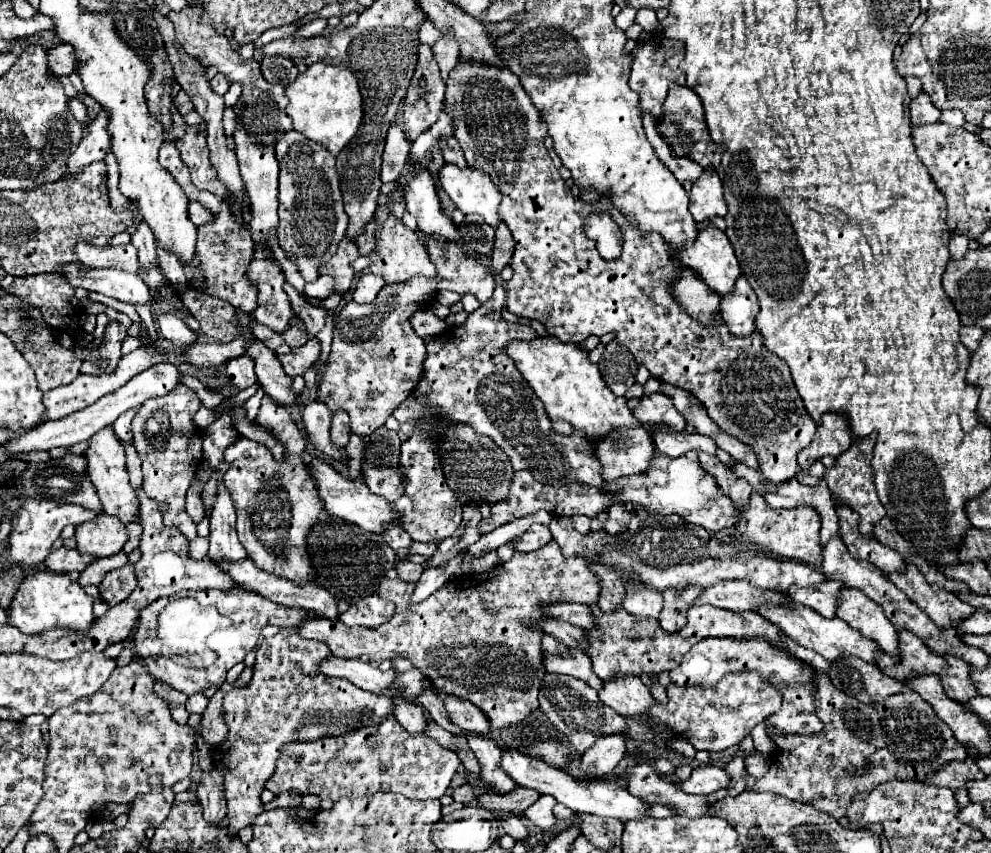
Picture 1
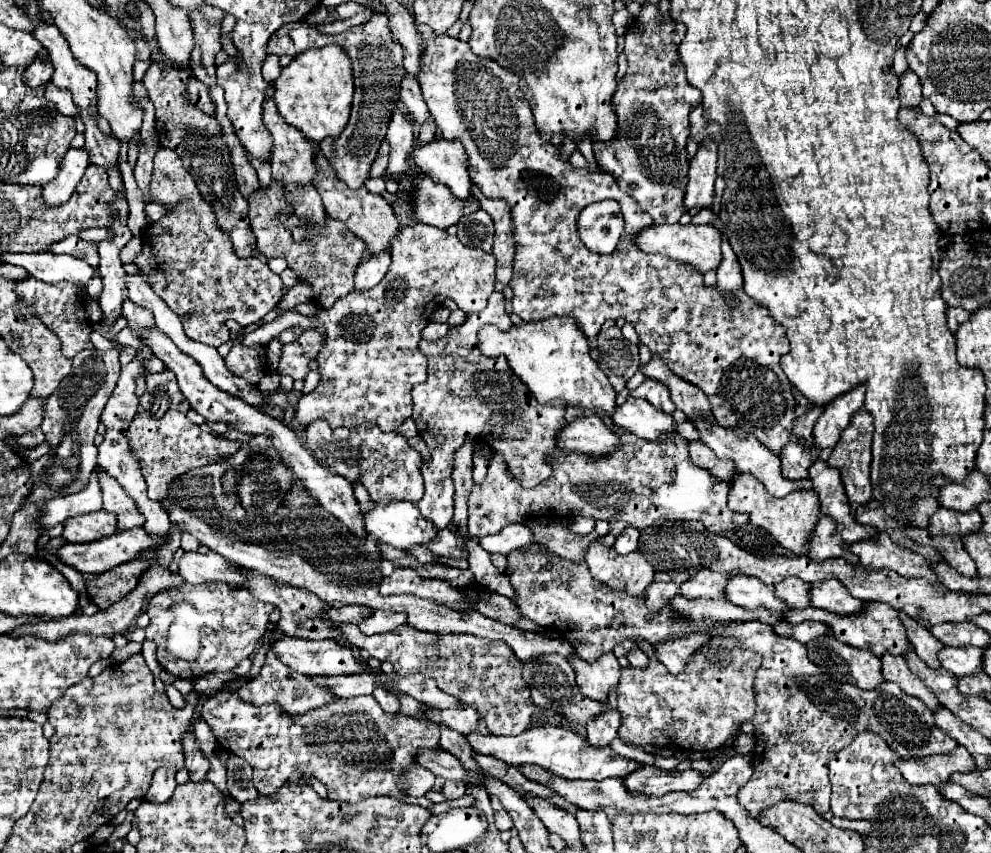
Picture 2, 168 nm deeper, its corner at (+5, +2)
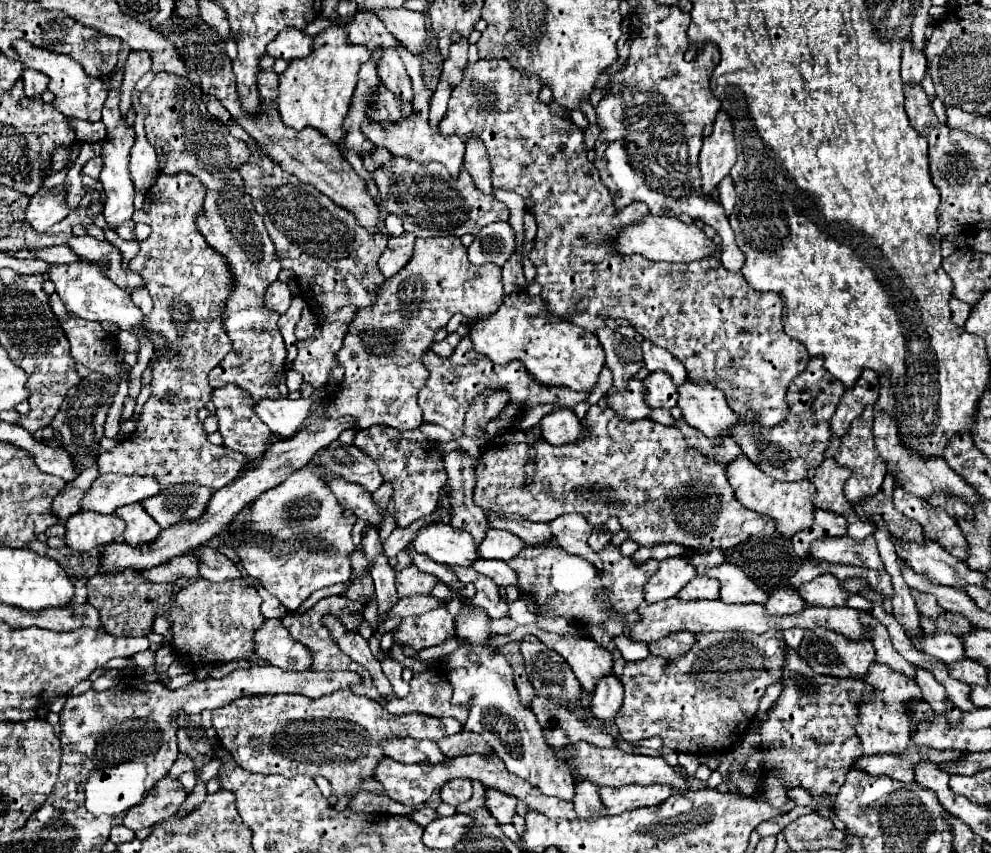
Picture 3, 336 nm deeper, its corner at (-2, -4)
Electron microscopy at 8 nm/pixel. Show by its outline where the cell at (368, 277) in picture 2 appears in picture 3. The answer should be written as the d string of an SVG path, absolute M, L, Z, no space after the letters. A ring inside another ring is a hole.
M402 233L400 237L388 239L388 247L382 253L382 257L378 259L378 267L386 279L396 275L412 259L414 241L416 241L416 235L412 235L412 233Z

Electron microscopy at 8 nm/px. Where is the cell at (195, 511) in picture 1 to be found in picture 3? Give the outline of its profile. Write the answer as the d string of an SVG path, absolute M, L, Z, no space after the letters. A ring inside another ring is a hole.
M134 569L116 571L112 575L100 573L86 581L88 587L88 603L94 605L100 611L102 627L110 635L148 635L152 633L154 617L160 611L160 607L168 605L172 599L174 585L168 583L150 583L142 575L138 575ZM170 589L170 595L168 595Z

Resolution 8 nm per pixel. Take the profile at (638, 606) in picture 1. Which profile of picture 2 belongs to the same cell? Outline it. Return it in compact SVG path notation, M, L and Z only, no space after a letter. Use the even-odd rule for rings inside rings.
M599 543L589 545L585 561L593 577L613 591L623 591L627 595L645 595L655 577L653 565L649 565L641 553L619 555L613 547L603 547Z

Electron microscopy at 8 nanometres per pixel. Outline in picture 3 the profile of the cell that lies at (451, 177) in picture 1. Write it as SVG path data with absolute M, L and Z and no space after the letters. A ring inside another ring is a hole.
M396 47L396 51L400 53L406 71L412 79L412 89L416 89L416 93L420 93L420 97L414 97L412 107L414 111L408 117L398 119L396 123L388 123L388 121L372 121L372 119L364 119L360 125L360 131L374 143L374 145L384 145L392 155L400 155L400 157L408 157L414 161L438 161L442 165L448 167L448 171L452 175L458 175L458 169L462 165L462 157L464 157L464 141L458 137L444 137L438 131L430 129L428 123L428 111L430 111L430 101L434 91L426 87L424 79L422 79L422 65L428 65L428 59L420 59L416 55L412 55L410 51L406 51L404 47ZM418 105L418 107L416 107Z

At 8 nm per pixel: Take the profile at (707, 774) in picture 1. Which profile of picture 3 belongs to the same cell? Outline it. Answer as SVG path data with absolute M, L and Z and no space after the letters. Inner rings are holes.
M626 785L626 787L600 787L600 801L606 815L620 815L624 811L654 807L672 795L670 787L664 785Z

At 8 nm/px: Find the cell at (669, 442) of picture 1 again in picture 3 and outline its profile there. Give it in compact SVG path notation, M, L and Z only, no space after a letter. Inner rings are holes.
M628 379L626 389L618 391L618 389L610 389L606 393L608 405L618 413L624 415L630 421L636 419L644 419L648 417L648 405L644 403L644 383L640 379Z

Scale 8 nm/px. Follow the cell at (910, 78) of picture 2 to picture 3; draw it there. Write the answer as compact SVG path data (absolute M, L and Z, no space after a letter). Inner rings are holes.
M904 39L902 49L902 81L904 83L920 83L926 73L926 57L922 51L912 47L912 39Z

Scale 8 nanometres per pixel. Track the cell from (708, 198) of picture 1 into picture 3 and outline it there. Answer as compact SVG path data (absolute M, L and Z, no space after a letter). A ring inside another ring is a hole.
M718 111L714 129L704 137L700 151L700 173L702 173L702 191L706 195L730 173L736 163L736 143L734 143L734 125L724 111Z

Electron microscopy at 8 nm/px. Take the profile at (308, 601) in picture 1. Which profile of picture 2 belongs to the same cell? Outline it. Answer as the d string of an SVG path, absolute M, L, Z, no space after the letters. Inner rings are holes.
M209 551L209 553L185 553L179 563L179 573L185 577L187 583L227 583L233 589L245 589L251 571L237 567L235 563L227 561L225 557Z

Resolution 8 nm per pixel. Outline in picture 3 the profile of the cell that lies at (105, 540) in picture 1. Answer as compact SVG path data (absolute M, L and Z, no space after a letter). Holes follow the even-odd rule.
M78 511L76 515L70 515L70 519L64 523L66 527L66 545L74 551L88 553L100 545L108 545L116 541L122 533L126 523L112 515L100 515L96 511Z

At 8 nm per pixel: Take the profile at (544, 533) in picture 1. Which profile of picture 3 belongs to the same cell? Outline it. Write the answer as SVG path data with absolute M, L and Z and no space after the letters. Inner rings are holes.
M490 529L484 537L484 541L478 545L478 551L484 559L502 559L510 561L520 553L524 543L510 531L500 531L500 529Z

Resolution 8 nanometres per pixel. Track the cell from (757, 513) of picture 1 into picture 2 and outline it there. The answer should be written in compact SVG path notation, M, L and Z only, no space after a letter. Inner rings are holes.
M737 473L737 481L733 481L729 491L729 509L747 513L751 525L763 527L781 547L793 551L795 555L809 555L811 531L817 527L821 517L817 493L789 493L783 499L775 499L755 477L749 477L747 473Z

